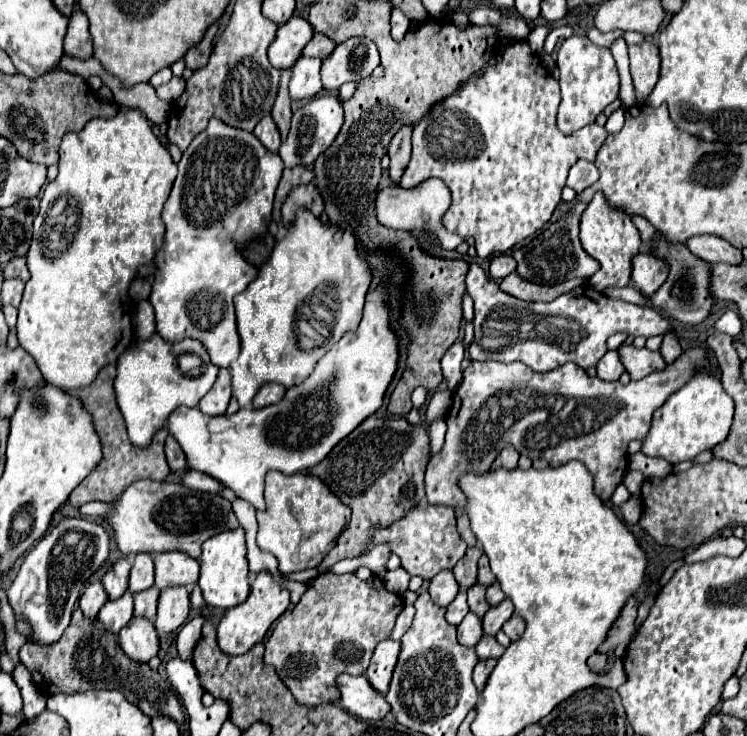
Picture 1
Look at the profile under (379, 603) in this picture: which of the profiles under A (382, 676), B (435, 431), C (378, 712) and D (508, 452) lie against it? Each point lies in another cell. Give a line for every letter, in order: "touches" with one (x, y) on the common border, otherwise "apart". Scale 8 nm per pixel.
A: touches (372, 653)
B: apart
C: touches (339, 675)
D: apart

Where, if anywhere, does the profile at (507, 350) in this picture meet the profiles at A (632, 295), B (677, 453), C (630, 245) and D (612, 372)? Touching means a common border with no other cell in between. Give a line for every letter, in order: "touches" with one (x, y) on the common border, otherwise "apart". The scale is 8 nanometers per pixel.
A: touches (624, 301)
B: apart
C: touches (593, 287)
D: touches (601, 357)

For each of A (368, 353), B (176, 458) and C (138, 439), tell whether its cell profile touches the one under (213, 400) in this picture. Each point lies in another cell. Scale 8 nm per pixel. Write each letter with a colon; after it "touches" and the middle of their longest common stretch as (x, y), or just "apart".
A: touches (208, 414)
B: apart
C: touches (209, 389)

